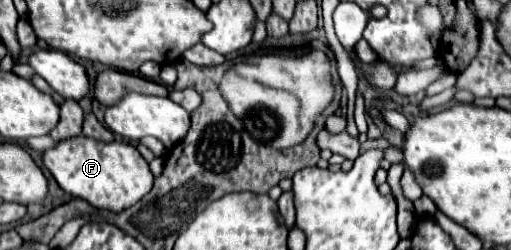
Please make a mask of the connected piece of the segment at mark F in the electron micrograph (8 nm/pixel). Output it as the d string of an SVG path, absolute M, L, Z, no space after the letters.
M75 136L55 142L55 146L43 150L41 156L47 170L67 194L83 198L97 208L107 208L115 212L121 212L123 208L139 202L151 190L155 178L137 148L123 140L99 142L87 136Z

